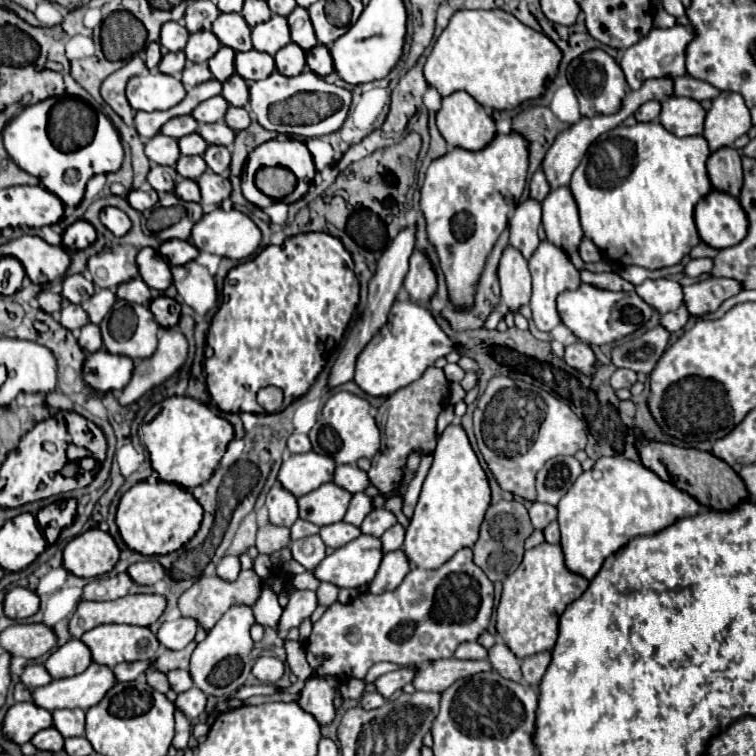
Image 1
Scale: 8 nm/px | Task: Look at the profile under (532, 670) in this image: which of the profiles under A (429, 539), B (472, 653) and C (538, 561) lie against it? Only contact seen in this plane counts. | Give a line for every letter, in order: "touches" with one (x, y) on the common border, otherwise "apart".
A: apart
B: apart
C: touches (536, 653)

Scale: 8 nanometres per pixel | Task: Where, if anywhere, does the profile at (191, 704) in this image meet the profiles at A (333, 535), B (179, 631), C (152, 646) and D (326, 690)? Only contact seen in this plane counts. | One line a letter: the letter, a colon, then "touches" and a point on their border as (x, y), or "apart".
A: apart
B: apart
C: apart
D: apart

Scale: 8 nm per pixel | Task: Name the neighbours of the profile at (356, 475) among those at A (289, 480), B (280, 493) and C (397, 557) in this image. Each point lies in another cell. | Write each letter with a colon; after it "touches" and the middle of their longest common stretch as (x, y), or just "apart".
A: touches (334, 472)
B: apart
C: apart

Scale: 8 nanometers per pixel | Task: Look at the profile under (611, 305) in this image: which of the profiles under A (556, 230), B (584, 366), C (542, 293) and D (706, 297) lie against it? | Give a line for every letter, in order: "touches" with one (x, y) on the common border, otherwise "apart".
A: apart
B: touches (586, 342)
C: touches (557, 298)
D: apart

